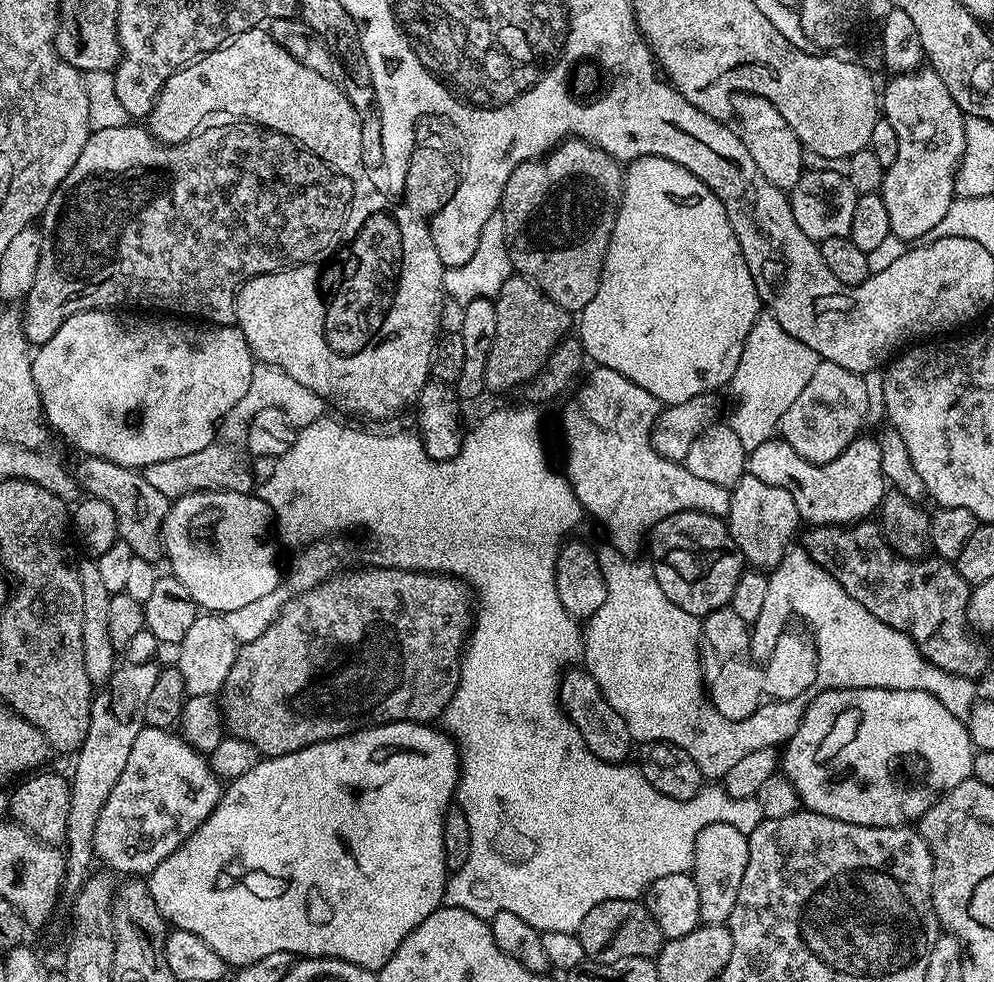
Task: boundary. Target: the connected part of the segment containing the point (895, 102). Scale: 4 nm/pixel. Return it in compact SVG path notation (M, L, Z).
M921 66L914 72L901 72L893 75L891 79L892 81L885 88L883 85L882 88L882 116L883 119L890 122L890 126L894 126L894 130L898 134L898 158L894 158L894 162L886 169L879 193L880 197L886 202L886 218L890 222L892 235L905 242L920 242L936 229L938 222L942 222L942 218L946 218L946 210L950 210L950 206L956 196L956 167L960 165L960 159L966 146L966 130L964 129L966 117L954 102L954 98L950 98L950 90L946 90L946 86L942 83L942 78L938 78L938 74L931 66Z

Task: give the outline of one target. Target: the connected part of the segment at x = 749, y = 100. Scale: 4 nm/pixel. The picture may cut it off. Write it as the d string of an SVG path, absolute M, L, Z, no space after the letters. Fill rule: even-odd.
M737 94L732 97L732 116L736 120L735 127L740 133L740 140L750 150L750 158L754 158L758 170L762 170L768 181L774 186L791 190L798 182L801 172L805 171L804 156L806 149L799 138L790 130L786 118L778 114L778 110L764 96Z

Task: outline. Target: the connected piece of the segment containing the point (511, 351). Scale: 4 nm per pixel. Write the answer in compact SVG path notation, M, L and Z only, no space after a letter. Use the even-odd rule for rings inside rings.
M514 274L502 282L502 290L494 298L498 314L498 334L494 334L494 346L490 358L486 358L485 389L504 392L515 384L527 385L544 369L544 363L561 340L569 335L573 317L565 308L558 306L533 280Z

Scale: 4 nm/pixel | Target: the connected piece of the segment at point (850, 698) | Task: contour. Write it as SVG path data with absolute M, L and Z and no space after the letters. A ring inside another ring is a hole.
M835 688L829 692L820 692L804 708L804 717L796 733L788 739L782 748L782 774L792 783L800 796L801 805L809 812L826 814L830 818L838 818L842 822L874 826L875 828L899 828L919 821L930 806L949 792L958 782L969 779L972 775L972 758L974 749L972 739L968 737L965 721L959 716L950 714L946 706L934 694L926 694L922 690L890 690L889 688Z

